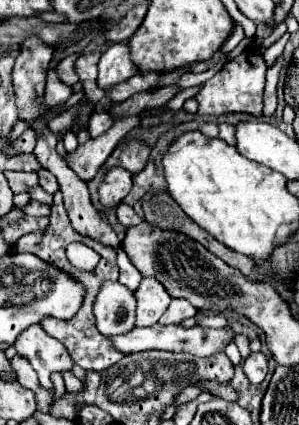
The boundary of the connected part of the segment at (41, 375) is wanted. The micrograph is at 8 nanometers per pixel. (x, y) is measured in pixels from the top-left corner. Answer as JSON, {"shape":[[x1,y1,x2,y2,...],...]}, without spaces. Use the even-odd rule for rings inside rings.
{"shape":[[40,325,28,327,18,339,16,339,16,351,20,357,28,359,32,369,38,373,38,379,42,387,52,391,50,375,54,371,72,371,74,361,68,355,66,347,50,337]]}

